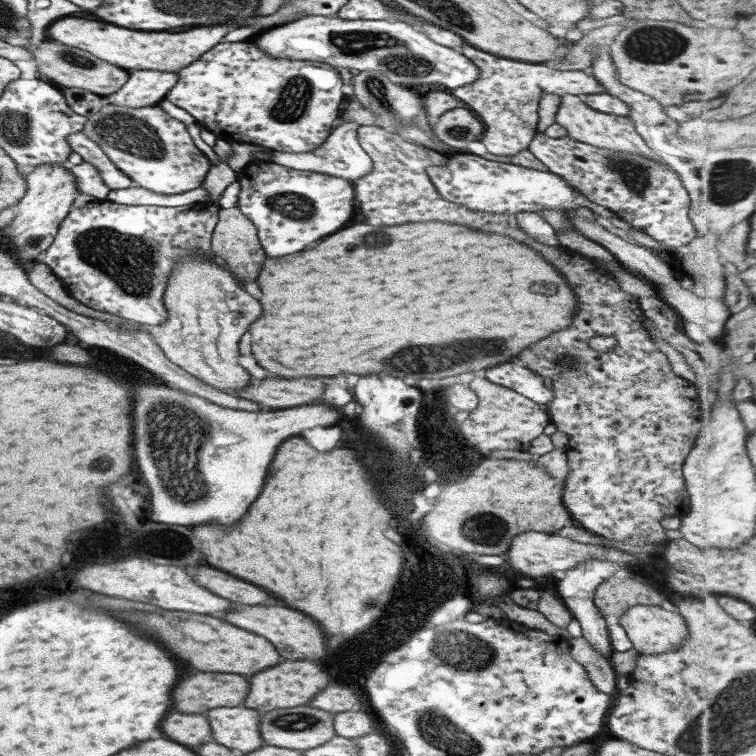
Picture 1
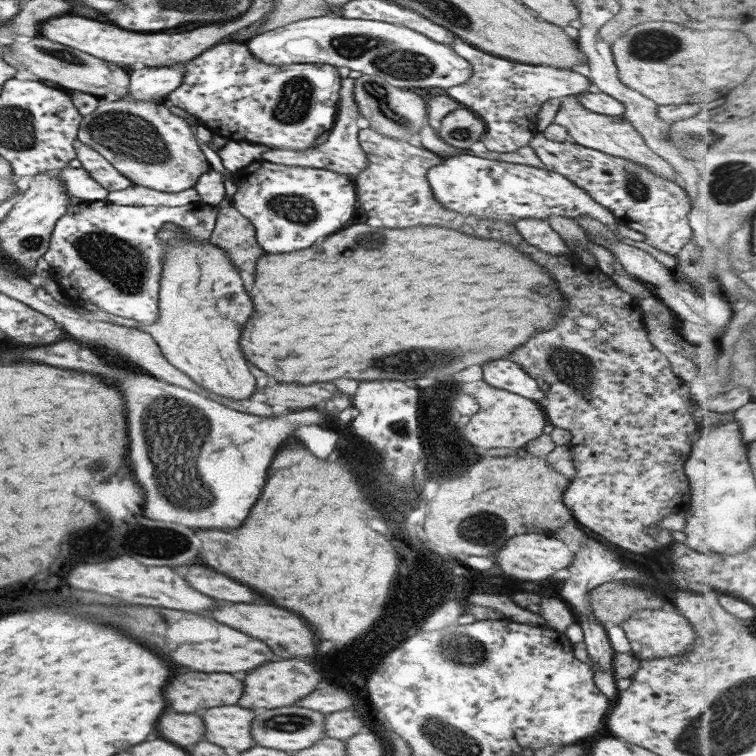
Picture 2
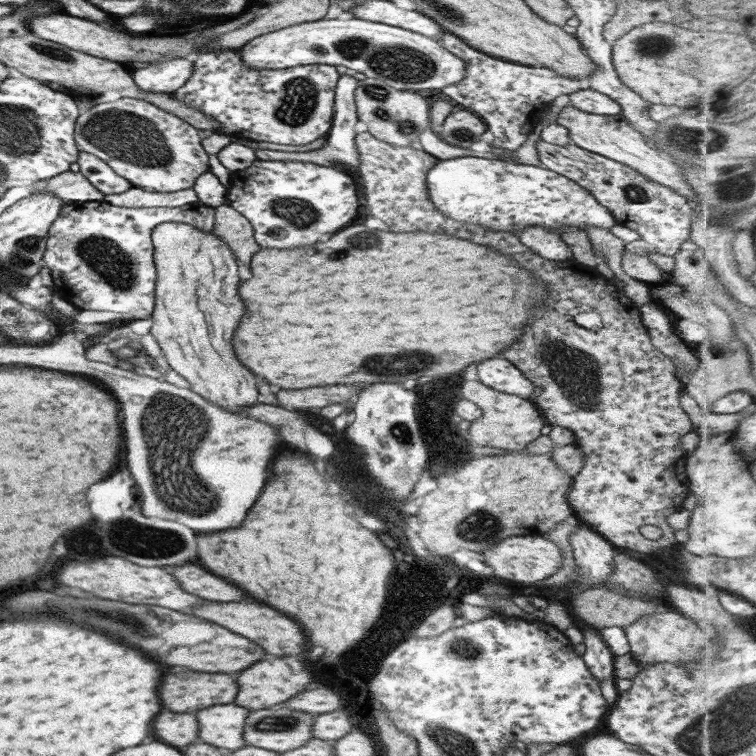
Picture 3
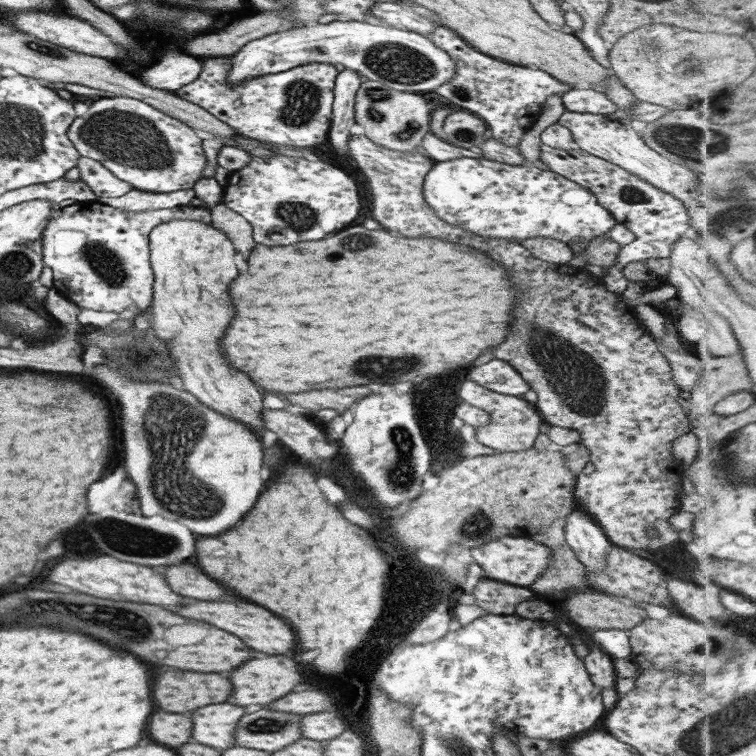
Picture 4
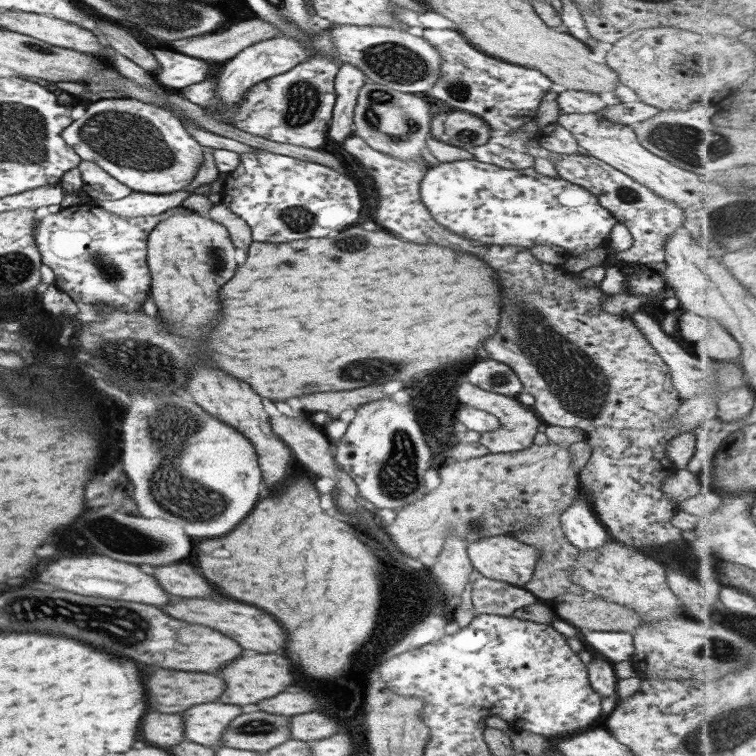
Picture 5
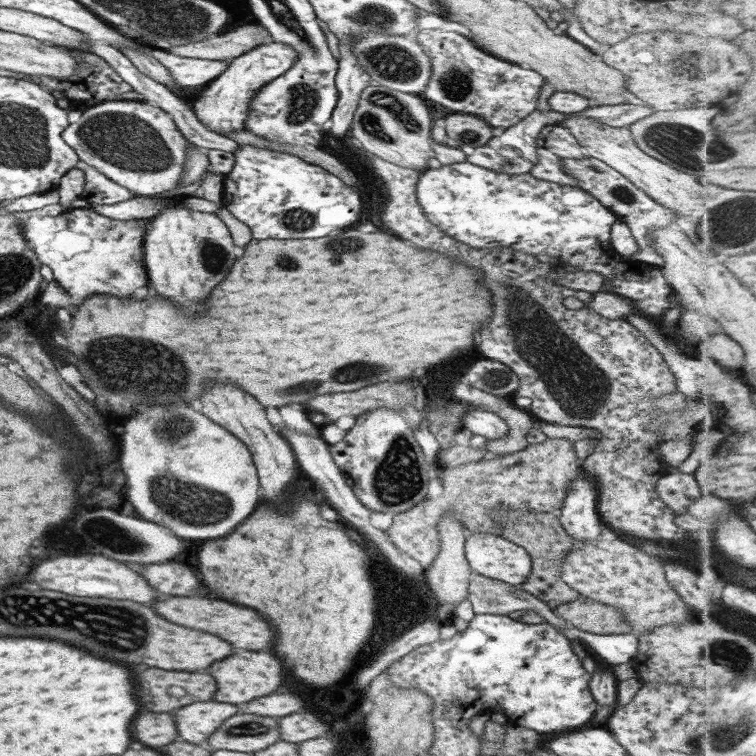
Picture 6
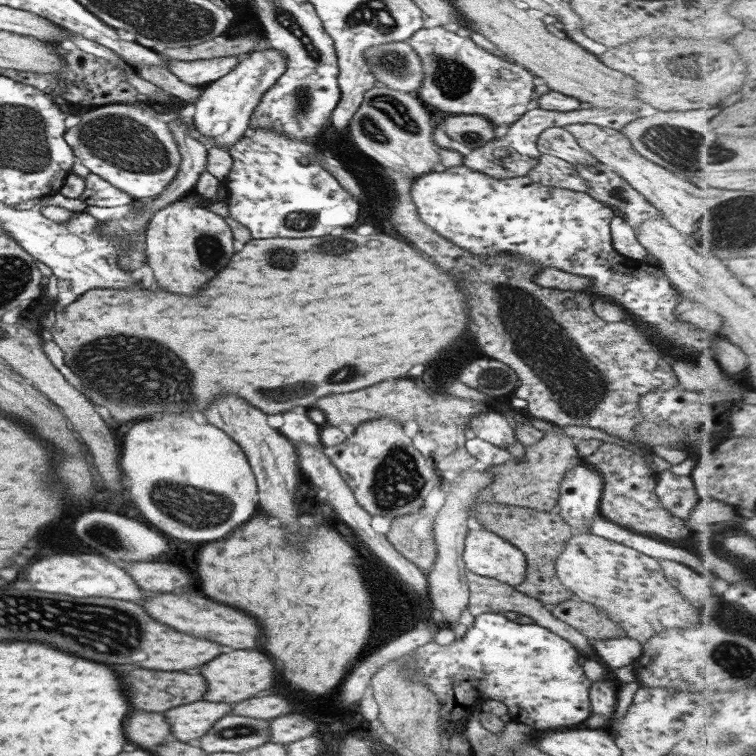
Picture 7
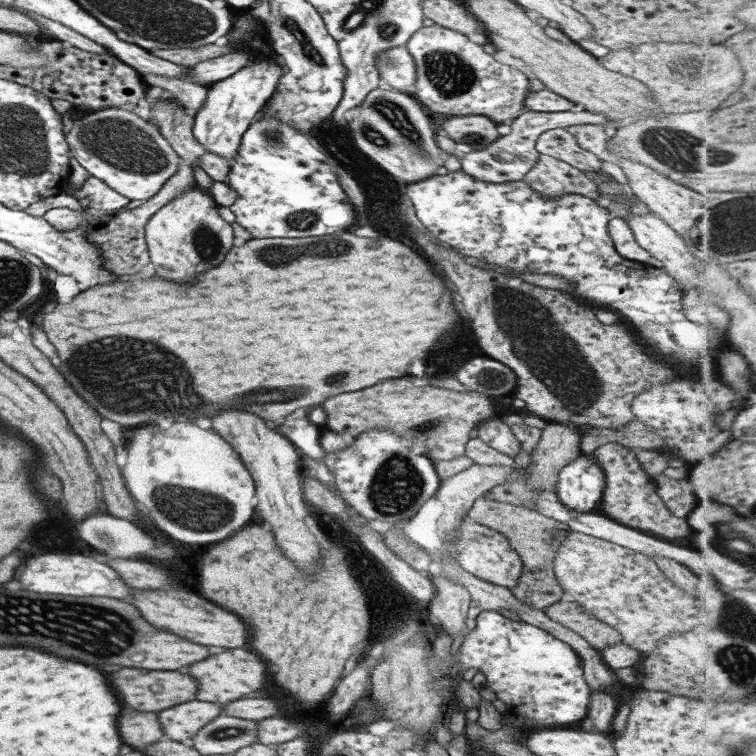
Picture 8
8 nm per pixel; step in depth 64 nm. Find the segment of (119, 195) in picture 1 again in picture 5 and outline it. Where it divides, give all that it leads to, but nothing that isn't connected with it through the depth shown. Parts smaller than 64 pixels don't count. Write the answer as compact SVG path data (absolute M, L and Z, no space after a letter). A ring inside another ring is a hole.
M131 191L121 200L96 202L95 204L105 212L138 218L138 216L159 216L174 208L181 210L181 205L192 192L176 191L170 194L144 194L144 192Z

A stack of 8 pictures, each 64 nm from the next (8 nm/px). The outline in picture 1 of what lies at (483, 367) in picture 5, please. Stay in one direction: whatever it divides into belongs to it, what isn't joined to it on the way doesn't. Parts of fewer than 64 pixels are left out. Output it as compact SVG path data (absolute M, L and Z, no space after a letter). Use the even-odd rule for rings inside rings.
M512 360L496 364L485 370L486 380L514 390L543 407L554 399L554 392L544 384L540 374L518 366Z

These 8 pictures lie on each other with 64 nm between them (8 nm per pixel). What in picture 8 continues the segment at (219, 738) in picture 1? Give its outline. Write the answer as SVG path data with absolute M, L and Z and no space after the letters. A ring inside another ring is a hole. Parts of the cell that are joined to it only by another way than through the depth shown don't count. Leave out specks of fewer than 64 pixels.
M192 700L188 704L178 704L174 708L162 710L158 714L158 720L164 736L187 743L204 725L222 714L222 709L224 708L220 708L220 704Z

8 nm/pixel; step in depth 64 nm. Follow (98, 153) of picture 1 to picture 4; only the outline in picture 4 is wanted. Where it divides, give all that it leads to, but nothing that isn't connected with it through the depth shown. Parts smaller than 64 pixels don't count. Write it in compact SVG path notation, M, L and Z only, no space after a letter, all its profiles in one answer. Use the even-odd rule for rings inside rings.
M82 157L78 160L78 169L80 169L80 178L88 184L88 188L102 198L118 198L130 192L131 184L116 178L110 170L107 170L102 164Z

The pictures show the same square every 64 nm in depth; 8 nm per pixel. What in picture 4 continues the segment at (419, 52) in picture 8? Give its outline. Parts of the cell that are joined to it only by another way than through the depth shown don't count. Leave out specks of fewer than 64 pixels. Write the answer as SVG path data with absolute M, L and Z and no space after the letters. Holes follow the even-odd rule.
M436 27L428 37L438 48L442 48L456 64L456 75L440 85L435 92L438 96L446 98L448 102L455 104L460 109L470 111L480 117L489 129L493 130L494 139L502 142L504 145L518 146L524 133L536 122L544 101L554 94L563 94L570 91L572 86L558 82L552 74L544 70L531 69L522 65L515 65L511 62L488 56L475 48L472 48L458 33L448 27Z

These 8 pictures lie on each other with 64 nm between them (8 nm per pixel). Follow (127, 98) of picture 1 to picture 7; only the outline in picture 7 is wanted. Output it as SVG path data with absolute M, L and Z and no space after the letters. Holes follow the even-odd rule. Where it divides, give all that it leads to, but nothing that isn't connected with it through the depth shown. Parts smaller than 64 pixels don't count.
M244 54L208 60L190 60L190 62L172 60L172 58L166 58L166 56L164 56L164 59L166 59L168 70L172 71L172 74L176 75L181 81L203 87L232 72L243 57L245 57Z

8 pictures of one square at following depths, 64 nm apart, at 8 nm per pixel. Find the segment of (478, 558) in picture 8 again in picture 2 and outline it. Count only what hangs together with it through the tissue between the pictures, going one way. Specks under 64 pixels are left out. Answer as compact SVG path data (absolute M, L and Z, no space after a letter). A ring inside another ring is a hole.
M522 533L511 536L506 544L502 545L496 553L494 553L494 562L500 568L500 572L504 576L516 582L536 582L546 580L552 577L557 570L569 568L570 563L574 561L578 548L574 544L566 544L562 540L549 534Z

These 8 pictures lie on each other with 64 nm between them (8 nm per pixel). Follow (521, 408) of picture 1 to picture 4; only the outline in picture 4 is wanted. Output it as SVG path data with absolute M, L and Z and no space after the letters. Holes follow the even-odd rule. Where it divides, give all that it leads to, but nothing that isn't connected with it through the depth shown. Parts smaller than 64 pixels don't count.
M472 380L463 382L459 395L468 404L488 412L490 424L475 429L475 438L480 444L490 446L501 453L518 452L533 447L536 437L540 434L540 426L544 423L534 404L530 404L522 397L492 392ZM500 432L506 432L506 436ZM510 432L518 432L518 434L510 434Z

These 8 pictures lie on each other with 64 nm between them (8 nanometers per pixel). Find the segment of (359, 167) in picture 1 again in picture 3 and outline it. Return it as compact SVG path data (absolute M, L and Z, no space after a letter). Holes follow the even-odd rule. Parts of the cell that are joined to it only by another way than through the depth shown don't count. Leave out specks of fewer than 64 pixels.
M342 75L336 83L335 101L334 101L334 118L332 126L327 134L327 142L319 152L276 152L276 150L256 149L255 156L259 160L268 160L270 162L312 162L319 166L330 166L331 168L340 169L340 165L346 167L359 167L359 153L357 152L354 140L356 138L355 126L358 122L357 108L355 105L355 90L358 88L358 80L351 75Z

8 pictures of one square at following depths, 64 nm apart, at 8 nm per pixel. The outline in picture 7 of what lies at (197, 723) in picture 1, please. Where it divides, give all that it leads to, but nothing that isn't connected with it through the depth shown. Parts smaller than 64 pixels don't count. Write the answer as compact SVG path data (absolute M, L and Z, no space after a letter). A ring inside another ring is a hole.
M130 712L128 718L126 718L126 724L124 724L124 734L130 742L142 746L142 748L150 748L150 746L156 746L160 742L166 742L164 738L172 732L170 732L170 724L166 724L166 718L162 714L156 714L156 712Z

